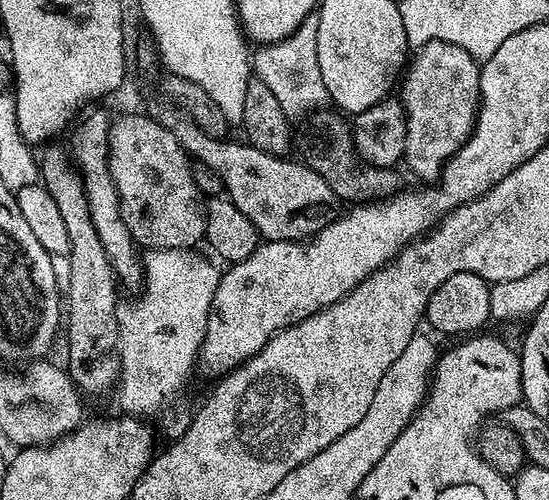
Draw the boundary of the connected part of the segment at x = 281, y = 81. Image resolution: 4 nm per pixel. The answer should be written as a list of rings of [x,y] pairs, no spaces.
[[[311,18],[301,21],[298,29],[294,29],[294,33],[290,37],[277,43],[257,46],[255,50],[256,56],[252,59],[253,65],[256,66],[255,78],[266,81],[266,86],[274,93],[278,105],[282,105],[282,109],[288,116],[307,117],[313,112],[321,110],[329,102],[328,90],[322,81],[322,69],[318,69],[318,29]]]

